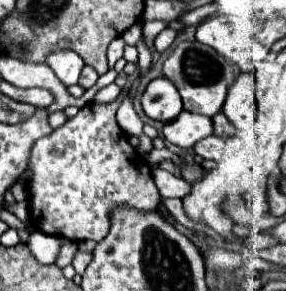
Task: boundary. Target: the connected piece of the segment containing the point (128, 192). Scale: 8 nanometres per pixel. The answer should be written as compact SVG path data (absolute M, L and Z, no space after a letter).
M121 90L119 98L109 104L87 104L77 116L69 118L63 126L53 130L49 136L39 138L33 144L29 168L33 170L33 178L27 184L31 194L31 224L53 236L65 236L69 240L103 240L109 232L109 210L117 204L129 204L139 210L155 210L159 204L159 190L151 178L151 166L147 172L147 162L143 156L127 142L129 136L117 124L117 108L125 100L129 92Z

